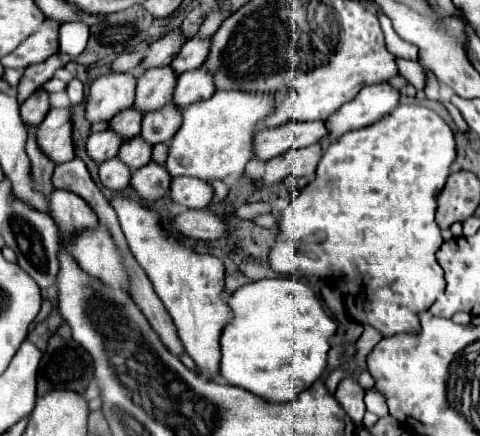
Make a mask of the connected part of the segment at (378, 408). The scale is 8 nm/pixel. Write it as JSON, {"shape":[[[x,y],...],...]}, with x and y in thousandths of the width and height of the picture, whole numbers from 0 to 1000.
{"shape":[[[779,890],[763,894],[758,924],[765,943],[781,947],[790,956],[804,954],[810,947],[802,913]]]}

